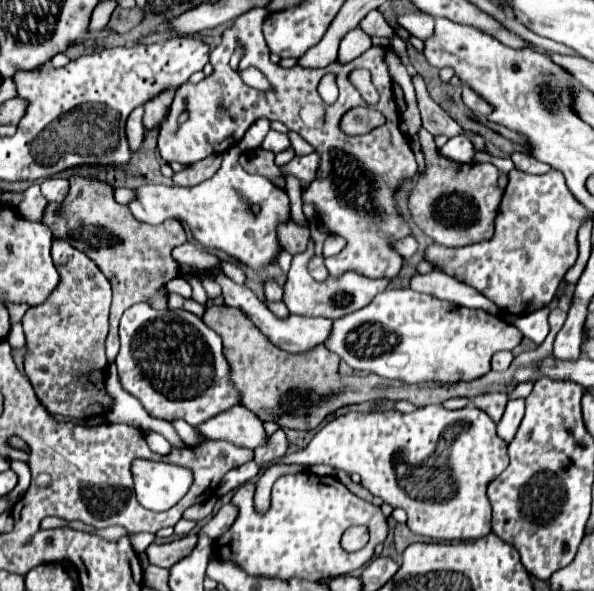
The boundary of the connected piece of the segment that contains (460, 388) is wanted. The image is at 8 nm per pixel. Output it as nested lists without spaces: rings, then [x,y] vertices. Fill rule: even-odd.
[[[211,305],[207,307],[202,319],[215,333],[223,337],[223,353],[233,369],[231,383],[241,391],[241,405],[251,409],[261,421],[277,421],[281,427],[289,427],[289,429],[315,429],[329,413],[337,411],[339,407],[345,407],[351,403],[363,403],[371,399],[393,399],[393,401],[407,399],[423,407],[431,403],[443,403],[445,399],[451,399],[451,397],[473,399],[477,395],[495,393],[495,391],[509,395],[515,389],[507,389],[507,381],[511,381],[511,373],[519,369],[519,365],[531,365],[539,361],[539,357],[551,355],[553,339],[557,331],[563,327],[567,313],[561,309],[553,309],[549,313],[551,333],[545,339],[545,343],[537,347],[535,351],[517,355],[507,371],[501,371],[501,373],[489,371],[487,375],[467,381],[467,383],[455,383],[455,385],[443,383],[443,387],[439,385],[439,389],[431,385],[407,385],[401,381],[387,381],[377,375],[367,375],[365,383],[363,379],[357,379],[357,377],[343,379],[337,371],[339,357],[335,357],[335,353],[331,353],[325,347],[315,347],[313,351],[307,351],[301,355],[291,355],[287,351],[281,351],[277,345],[271,345],[271,341],[267,341],[263,333],[259,333],[259,329],[249,317],[241,313],[241,309],[227,307],[227,305]]]

